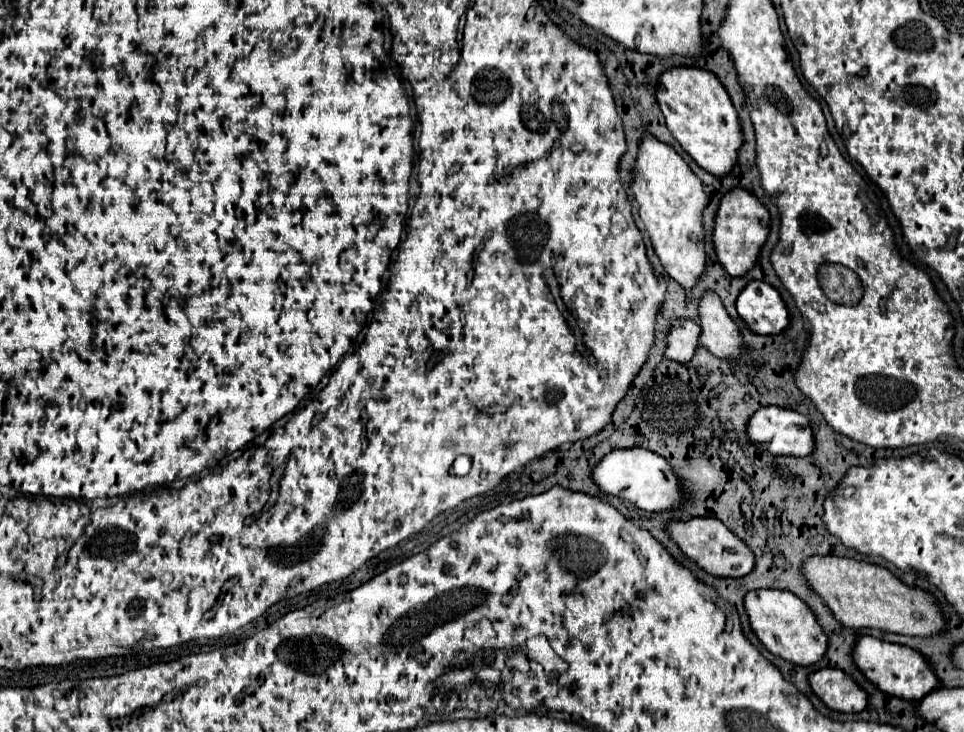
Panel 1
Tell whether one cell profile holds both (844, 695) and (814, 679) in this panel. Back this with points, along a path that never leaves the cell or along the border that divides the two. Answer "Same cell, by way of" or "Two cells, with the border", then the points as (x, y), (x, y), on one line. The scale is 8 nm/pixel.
Same cell, by way of (832, 691)

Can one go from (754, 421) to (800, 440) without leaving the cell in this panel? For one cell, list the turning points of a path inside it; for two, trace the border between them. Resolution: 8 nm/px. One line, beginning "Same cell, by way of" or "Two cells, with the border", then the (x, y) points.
Same cell, by way of (801, 439)

